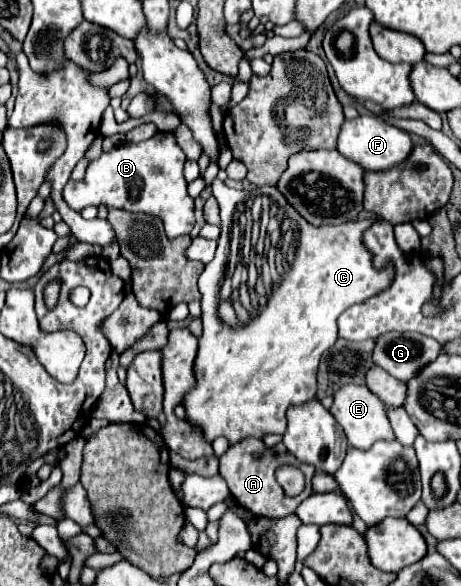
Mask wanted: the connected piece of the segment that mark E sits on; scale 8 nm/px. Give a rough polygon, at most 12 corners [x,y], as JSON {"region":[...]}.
{"region":[[359,384],[333,394],[329,412],[349,446],[393,440],[385,404]]}

